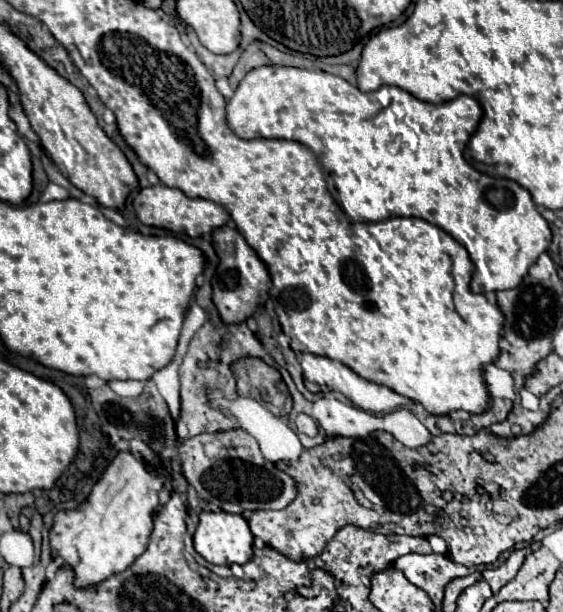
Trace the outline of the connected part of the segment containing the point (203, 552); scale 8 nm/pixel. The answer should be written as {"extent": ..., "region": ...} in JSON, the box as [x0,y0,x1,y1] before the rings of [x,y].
{"extent":[193,511,253,565],"region":[[[225,511],[201,513],[193,541],[197,553],[213,565],[243,565],[253,557],[253,533],[243,515],[233,515]]]}

